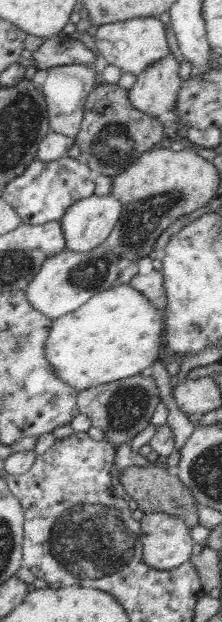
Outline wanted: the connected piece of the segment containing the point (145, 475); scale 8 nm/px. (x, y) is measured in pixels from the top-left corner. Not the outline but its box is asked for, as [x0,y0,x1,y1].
[120,467,199,529]

